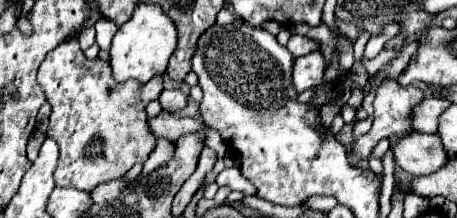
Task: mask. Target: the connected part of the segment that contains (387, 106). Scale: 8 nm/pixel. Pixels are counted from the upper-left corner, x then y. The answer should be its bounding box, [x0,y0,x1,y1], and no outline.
[354,79,424,159]

